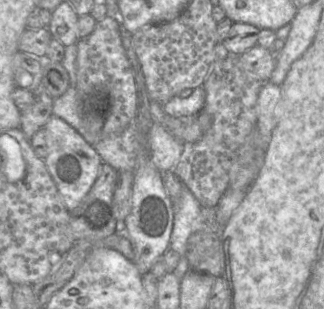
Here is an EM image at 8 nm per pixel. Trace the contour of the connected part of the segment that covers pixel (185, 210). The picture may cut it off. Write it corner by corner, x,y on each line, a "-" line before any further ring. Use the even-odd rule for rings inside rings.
183,185
179,198
172,201
174,212
174,224
170,237
169,248
180,255
179,263
173,273
182,280
184,275
190,271
188,260
185,256
187,240
189,236
202,229
213,229
205,221
201,205
193,193

